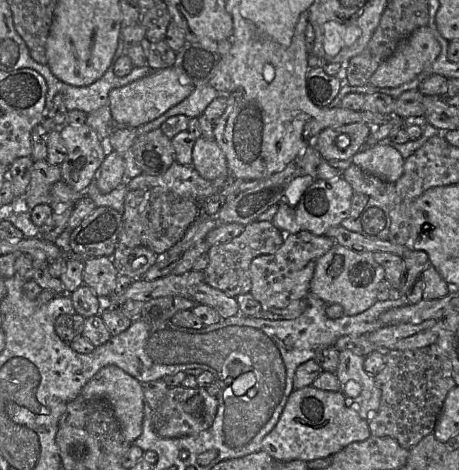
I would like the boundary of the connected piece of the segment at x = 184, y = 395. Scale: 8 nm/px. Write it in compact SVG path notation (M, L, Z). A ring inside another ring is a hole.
M169 388L165 398L152 413L152 425L155 433L162 438L177 438L198 434L209 429L217 415L218 400L209 395L204 388Z

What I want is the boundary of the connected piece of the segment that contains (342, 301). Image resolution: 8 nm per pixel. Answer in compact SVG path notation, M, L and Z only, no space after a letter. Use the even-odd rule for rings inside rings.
M334 244L318 259L309 291L327 305L341 305L345 315L353 316L364 312L378 301L378 286L384 278L384 268L374 260L373 253L357 252Z

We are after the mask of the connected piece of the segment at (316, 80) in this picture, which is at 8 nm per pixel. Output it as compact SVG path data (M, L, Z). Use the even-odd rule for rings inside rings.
M311 67L306 74L306 87L310 100L318 107L327 107L338 95L341 81L330 76L321 67Z

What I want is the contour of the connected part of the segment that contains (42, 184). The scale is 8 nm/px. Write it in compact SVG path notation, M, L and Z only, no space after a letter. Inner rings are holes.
M46 160L35 161L25 193L25 203L28 208L31 210L39 204L50 205L51 188L60 180L60 166L51 165Z

